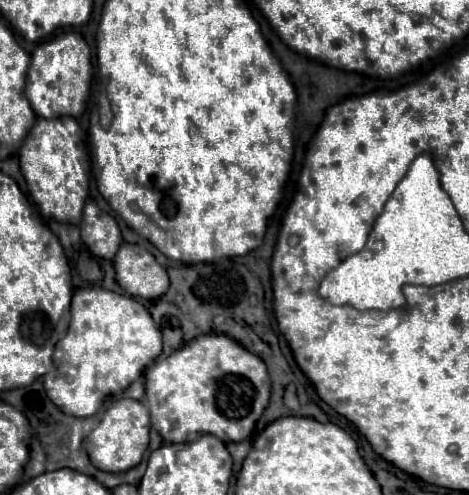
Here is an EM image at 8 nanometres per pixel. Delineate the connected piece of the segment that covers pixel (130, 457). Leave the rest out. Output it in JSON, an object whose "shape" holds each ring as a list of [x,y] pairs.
{"shape":[[[119,399],[115,401],[99,421],[99,425],[85,437],[83,447],[91,463],[101,471],[121,473],[135,467],[149,445],[149,411],[141,401]]]}

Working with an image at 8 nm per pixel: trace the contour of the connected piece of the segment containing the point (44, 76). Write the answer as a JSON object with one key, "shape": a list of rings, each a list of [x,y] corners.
{"shape":[[[67,31],[55,35],[53,39],[41,43],[31,57],[31,65],[27,71],[27,87],[25,97],[29,99],[35,115],[39,117],[79,117],[85,109],[85,99],[89,93],[89,79],[91,79],[91,53],[85,39],[75,33]]]}

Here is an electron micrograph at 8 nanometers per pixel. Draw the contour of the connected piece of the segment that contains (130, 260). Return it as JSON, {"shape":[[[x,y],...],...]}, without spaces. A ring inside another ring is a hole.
{"shape":[[[121,243],[115,255],[115,273],[117,283],[135,297],[159,299],[169,287],[167,271],[139,245]]]}

